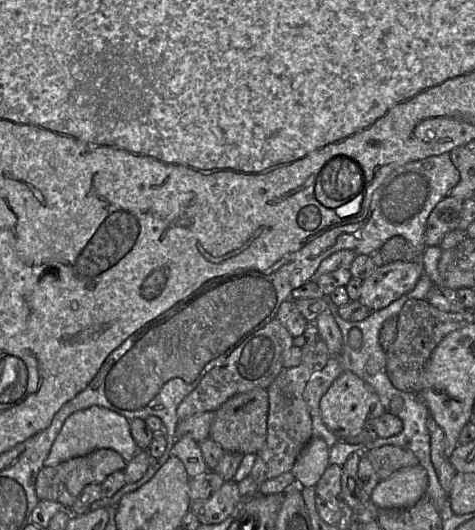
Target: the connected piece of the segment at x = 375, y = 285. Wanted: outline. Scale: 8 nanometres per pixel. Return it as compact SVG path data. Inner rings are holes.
M395 261L384 264L362 281L357 301L372 311L383 309L408 294L422 274L423 267L420 263Z

